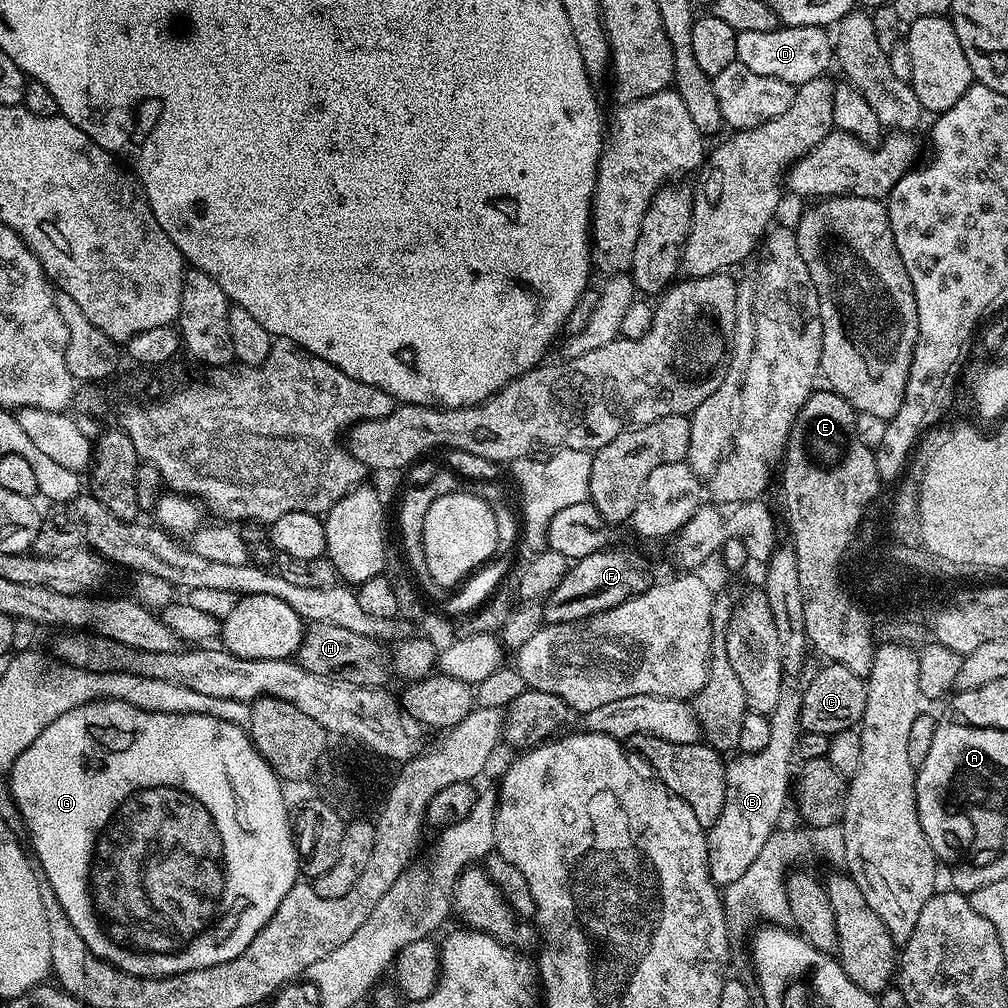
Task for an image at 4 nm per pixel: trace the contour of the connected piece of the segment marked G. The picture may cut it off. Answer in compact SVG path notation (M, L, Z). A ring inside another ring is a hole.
M124 698L91 700L74 710L66 710L62 718L54 718L54 722L50 722L50 726L46 726L46 730L42 730L42 734L38 734L22 754L18 754L6 780L6 788L19 812L19 819L23 827L28 827L28 836L32 839L31 855L43 879L50 882L66 918L74 930L78 930L82 942L86 942L91 952L103 954L108 963L132 976L173 976L238 958L238 954L254 942L262 926L270 922L301 875L300 858L296 855L296 842L290 827L290 808L288 812L284 792L280 789L281 781L272 771L272 766L260 757L260 751L252 745L252 737L247 731L241 725L231 724L217 716L147 712Z

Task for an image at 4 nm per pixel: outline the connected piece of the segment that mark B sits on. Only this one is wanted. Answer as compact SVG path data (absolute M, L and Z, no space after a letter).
M785 694L778 698L772 715L767 717L770 726L770 740L762 750L741 755L741 760L729 759L726 764L726 802L718 822L707 829L708 865L712 880L718 886L738 882L746 874L750 862L762 854L762 846L777 831L784 803L790 800L790 781L794 776L792 755L798 752L798 741L802 735L800 727L799 695Z

